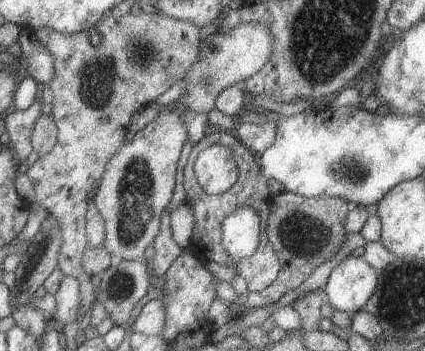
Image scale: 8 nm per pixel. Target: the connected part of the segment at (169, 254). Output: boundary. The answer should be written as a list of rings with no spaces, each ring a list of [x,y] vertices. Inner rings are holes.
[[[167,206],[162,215],[160,215],[160,229],[158,235],[154,237],[152,243],[154,253],[152,261],[148,264],[152,279],[159,282],[162,280],[168,267],[170,267],[170,263],[183,251],[172,238],[168,213],[170,213],[170,209]]]

